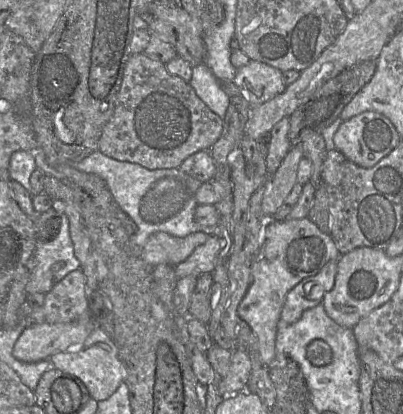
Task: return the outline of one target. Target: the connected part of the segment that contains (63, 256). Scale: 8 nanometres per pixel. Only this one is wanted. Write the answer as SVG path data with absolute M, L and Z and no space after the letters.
M53 200L52 208L61 216L58 235L51 241L38 242L32 258L28 261L27 295L49 292L52 287L70 272L80 269L65 215L64 202Z

